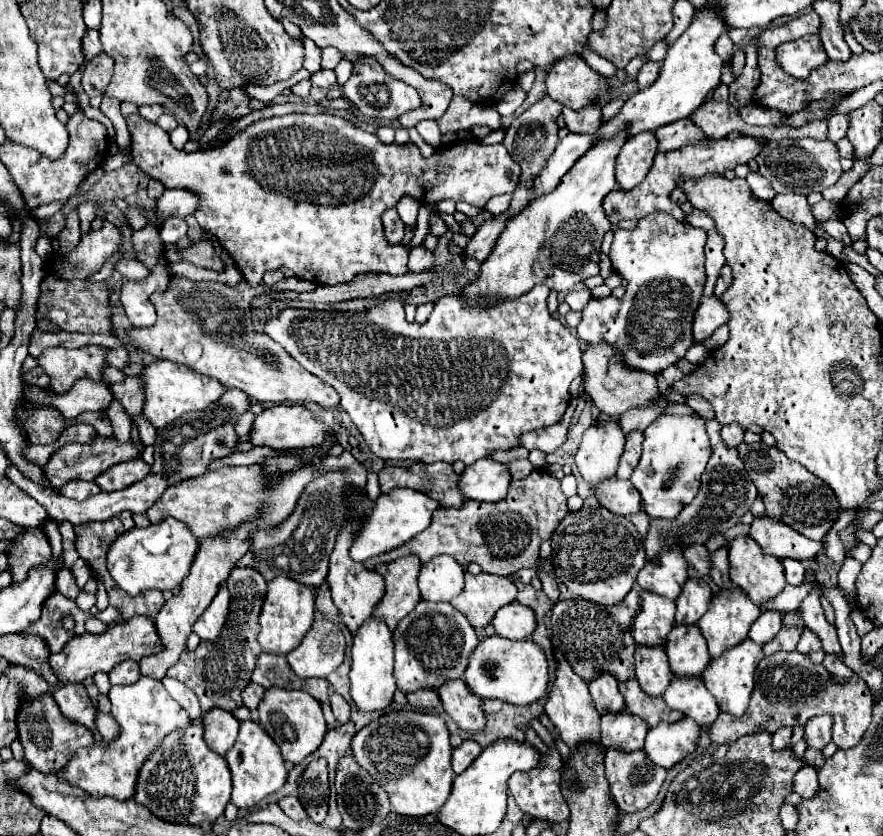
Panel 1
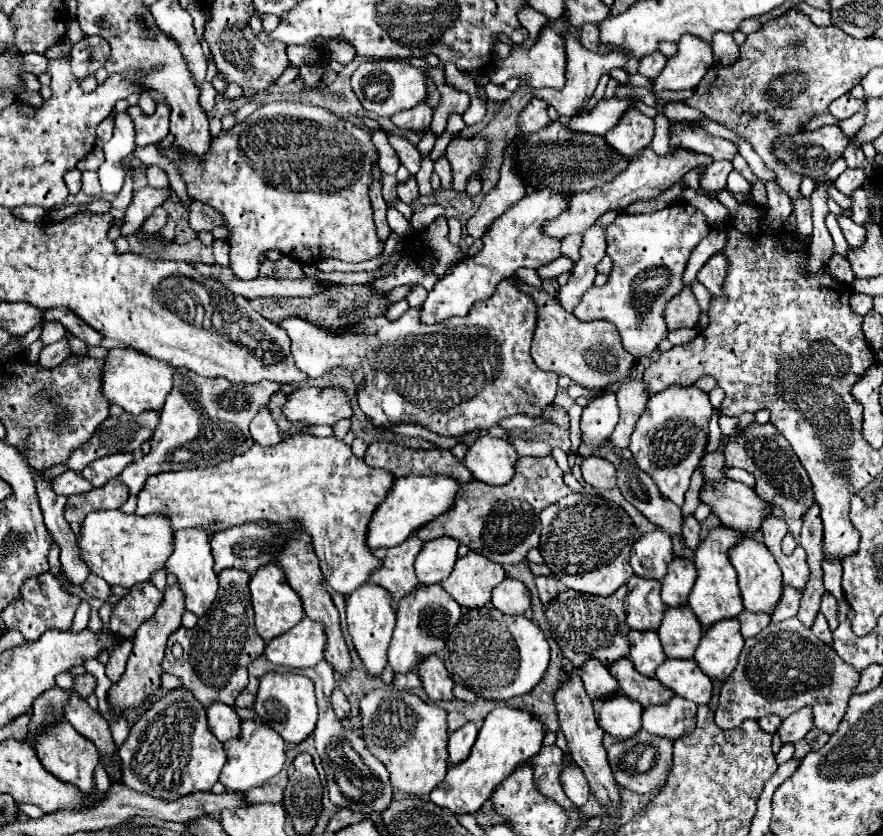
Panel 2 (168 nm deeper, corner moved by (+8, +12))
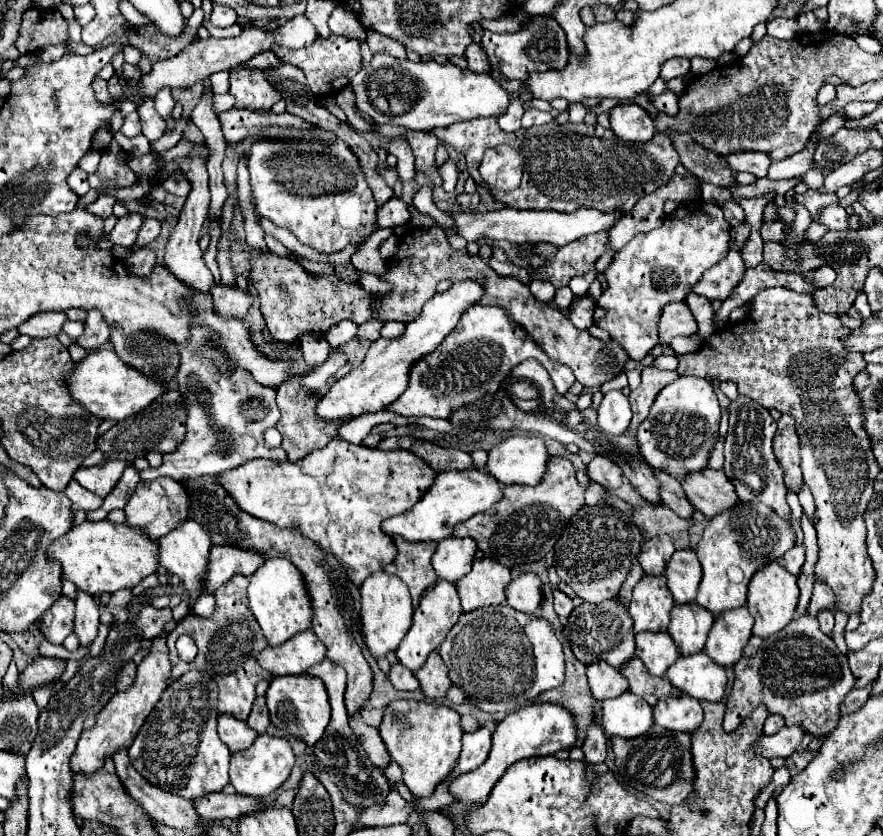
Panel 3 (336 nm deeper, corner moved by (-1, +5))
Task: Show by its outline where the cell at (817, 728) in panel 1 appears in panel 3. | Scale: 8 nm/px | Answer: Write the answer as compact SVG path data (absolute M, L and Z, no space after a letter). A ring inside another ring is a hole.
M785 726L773 736L763 734L763 738L757 744L757 754L767 756L767 758L775 758L775 756L787 758L797 750L797 746L801 744L803 738L805 738L805 732L801 732L801 728Z

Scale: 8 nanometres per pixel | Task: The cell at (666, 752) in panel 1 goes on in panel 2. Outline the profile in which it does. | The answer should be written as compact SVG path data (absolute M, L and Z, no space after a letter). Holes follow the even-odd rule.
M674 695L668 703L662 705L650 705L644 709L642 715L642 727L648 733L676 739L684 733L692 731L692 725L696 723L696 703Z

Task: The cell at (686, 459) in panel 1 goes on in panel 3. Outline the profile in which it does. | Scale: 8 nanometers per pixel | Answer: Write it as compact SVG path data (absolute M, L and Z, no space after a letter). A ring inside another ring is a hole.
M679 376L659 392L649 418L637 430L639 452L649 466L681 482L681 476L707 468L707 460L719 438L719 418L721 410L711 382L699 376Z

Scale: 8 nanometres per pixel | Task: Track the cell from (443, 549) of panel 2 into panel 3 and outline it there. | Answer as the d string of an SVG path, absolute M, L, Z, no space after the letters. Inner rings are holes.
M445 538L433 554L433 568L439 580L457 582L471 570L477 544L473 538Z

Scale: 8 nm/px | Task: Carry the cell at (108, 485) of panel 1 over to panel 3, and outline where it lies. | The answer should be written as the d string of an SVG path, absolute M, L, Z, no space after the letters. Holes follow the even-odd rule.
M109 460L105 464L97 464L97 466L91 466L91 468L79 468L73 478L83 488L87 488L87 490L95 492L97 496L105 498L115 488L117 480L121 478L121 472L125 472L127 466L129 464L125 464L125 462Z

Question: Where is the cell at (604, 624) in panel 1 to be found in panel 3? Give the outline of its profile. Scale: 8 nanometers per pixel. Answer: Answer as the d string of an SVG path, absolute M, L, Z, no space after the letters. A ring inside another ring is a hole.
M621 598L605 600L601 604L589 604L583 602L581 606L573 608L569 614L565 626L563 626L563 636L569 640L573 654L577 660L583 664L593 664L593 662L607 662L613 668L619 668L621 664L629 662L635 654L635 634L633 634L633 618L629 616L625 604L621 604Z

